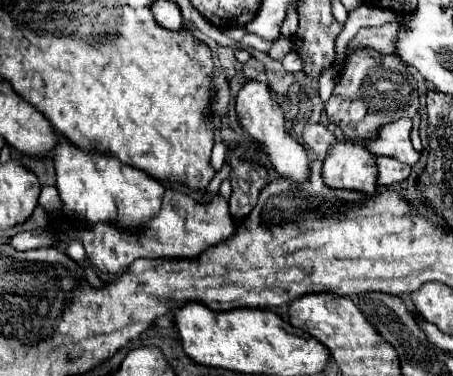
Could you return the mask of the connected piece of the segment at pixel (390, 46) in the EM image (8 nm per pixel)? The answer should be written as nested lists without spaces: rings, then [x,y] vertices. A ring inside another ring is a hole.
[[[393,23],[393,25],[383,25],[383,27],[367,27],[367,29],[361,29],[355,39],[349,43],[349,51],[351,53],[353,49],[361,49],[361,47],[367,47],[367,49],[377,49],[381,53],[391,53],[397,45],[397,37],[399,37],[399,25]]]

